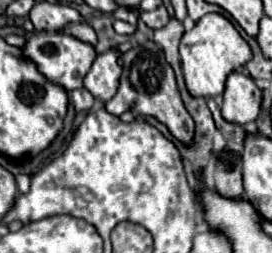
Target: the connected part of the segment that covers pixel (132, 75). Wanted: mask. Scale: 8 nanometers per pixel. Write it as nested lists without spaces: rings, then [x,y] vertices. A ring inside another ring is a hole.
[[[145,42],[141,46],[131,48],[129,52],[121,54],[119,64],[123,68],[121,84],[119,84],[117,94],[109,102],[105,102],[105,108],[115,116],[121,116],[127,110],[133,110],[133,112],[143,114],[143,116],[153,116],[159,122],[163,122],[175,138],[189,144],[193,140],[195,124],[181,102],[181,94],[179,94],[177,84],[175,84],[173,68],[165,60],[165,54],[161,52],[161,48],[155,42]]]

